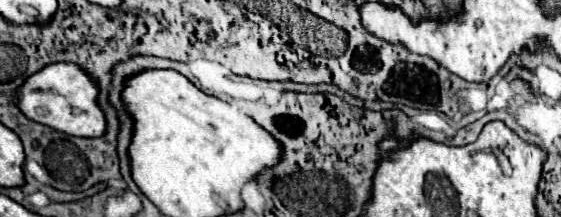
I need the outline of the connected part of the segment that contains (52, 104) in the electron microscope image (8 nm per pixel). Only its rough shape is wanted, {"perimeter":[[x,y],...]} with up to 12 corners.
{"perimeter":[[48,64],[16,90],[20,112],[72,136],[106,130],[96,86]]}

